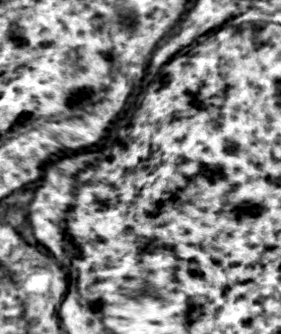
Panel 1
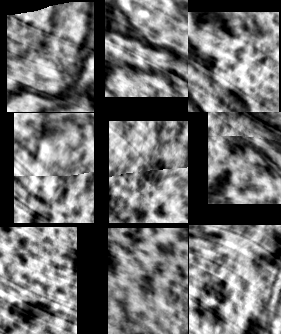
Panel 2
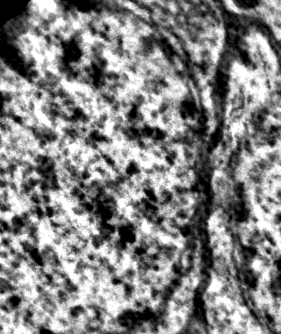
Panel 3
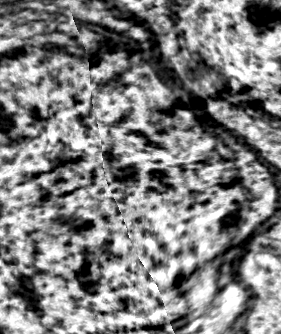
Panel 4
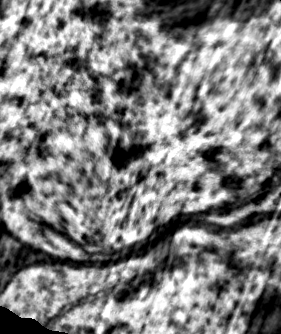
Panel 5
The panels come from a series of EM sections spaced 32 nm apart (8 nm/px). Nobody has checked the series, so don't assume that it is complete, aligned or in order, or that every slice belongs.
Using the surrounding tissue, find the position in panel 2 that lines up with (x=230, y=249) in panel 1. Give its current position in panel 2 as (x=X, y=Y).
(x=37, y=254)

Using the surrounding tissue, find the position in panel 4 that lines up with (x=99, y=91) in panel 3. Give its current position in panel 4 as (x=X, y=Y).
(x=50, y=130)

